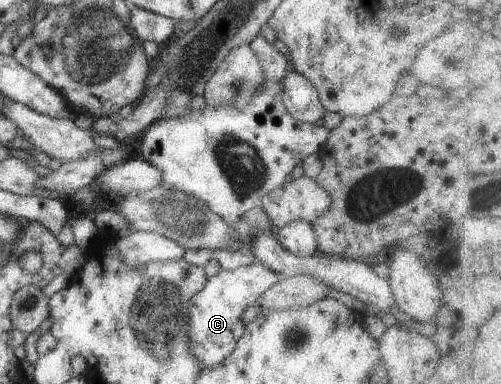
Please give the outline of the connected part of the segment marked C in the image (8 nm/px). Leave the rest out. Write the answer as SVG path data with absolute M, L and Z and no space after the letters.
M254 261L233 270L222 269L218 275L207 279L206 285L192 297L190 305L192 341L196 345L198 359L202 359L204 367L220 365L228 355L232 355L240 337L244 335L244 310L253 305L262 293L266 293L272 285L284 278L282 274L274 273L270 268Z

